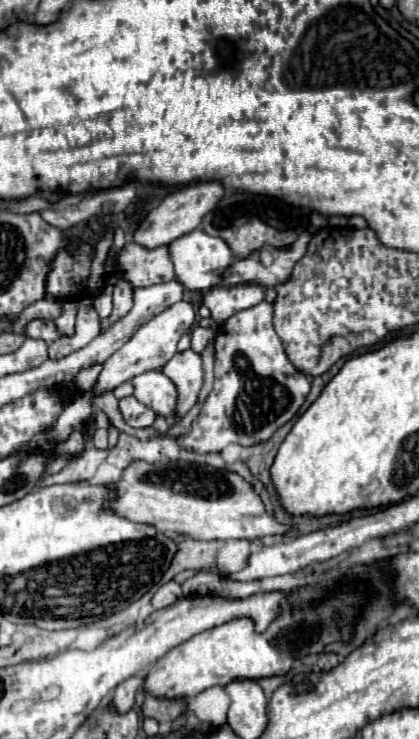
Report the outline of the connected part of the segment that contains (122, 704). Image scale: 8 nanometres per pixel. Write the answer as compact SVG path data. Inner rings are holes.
M132 676L128 680L124 680L116 690L114 690L114 696L110 700L112 708L118 712L118 714L126 714L128 710L132 710L134 702L136 702L136 696L138 692L142 690L142 676Z

